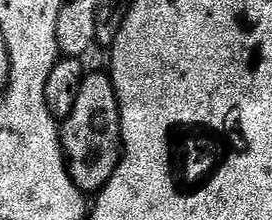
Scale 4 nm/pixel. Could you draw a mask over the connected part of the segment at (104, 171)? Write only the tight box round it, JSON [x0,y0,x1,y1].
[60,73,122,195]

